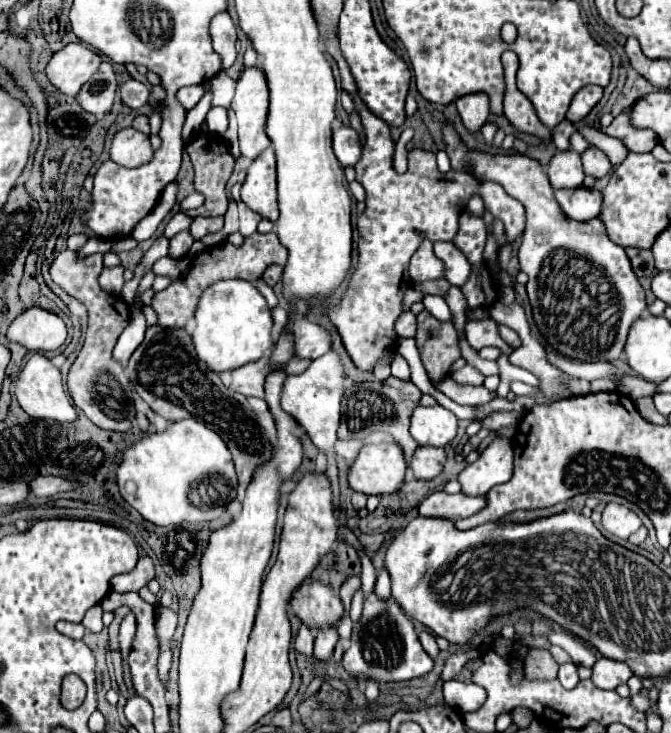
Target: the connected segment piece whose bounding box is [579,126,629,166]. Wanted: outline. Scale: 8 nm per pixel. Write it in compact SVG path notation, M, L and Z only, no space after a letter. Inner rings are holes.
M585 126L585 128L581 128L579 132L581 132L581 134L585 136L585 140L589 140L593 146L597 146L599 150L603 150L603 152L607 154L607 158L611 160L613 166L619 166L619 164L625 160L625 156L629 154L621 140L611 138L611 136L605 136L605 134L601 134L597 128L593 128L593 126L591 126L591 128Z

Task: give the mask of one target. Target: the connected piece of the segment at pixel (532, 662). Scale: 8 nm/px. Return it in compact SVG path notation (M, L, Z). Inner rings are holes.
M529 648L525 656L525 674L531 680L553 680L559 664L545 648Z

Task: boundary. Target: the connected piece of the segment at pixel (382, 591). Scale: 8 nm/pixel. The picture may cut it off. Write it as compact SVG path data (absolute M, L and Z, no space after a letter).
M383 568L377 576L377 584L375 584L375 592L381 598L389 598L391 596L391 580L389 580L389 572Z

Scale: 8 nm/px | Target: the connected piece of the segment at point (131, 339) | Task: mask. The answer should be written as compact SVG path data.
M133 308L131 312L131 322L129 326L123 330L123 334L119 336L119 342L113 350L113 358L119 362L127 362L131 352L137 350L137 346L143 342L147 324L145 324L145 316L141 312L141 308Z

